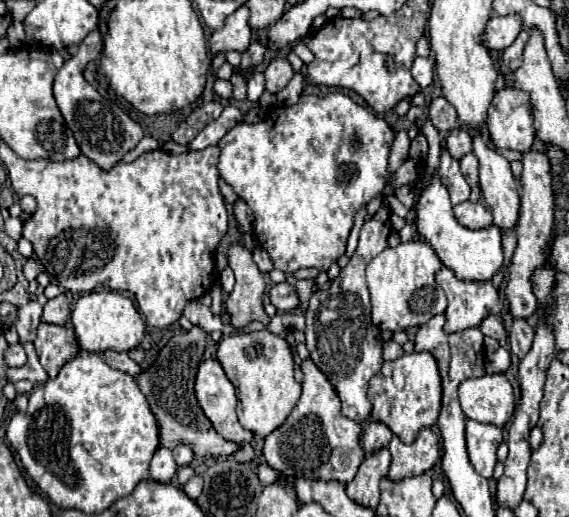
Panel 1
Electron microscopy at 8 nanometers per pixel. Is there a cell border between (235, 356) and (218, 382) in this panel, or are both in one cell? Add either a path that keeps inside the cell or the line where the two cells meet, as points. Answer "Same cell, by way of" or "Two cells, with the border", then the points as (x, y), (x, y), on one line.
Two cells, with the border (213, 356), (220, 361), (226, 376), (231, 381), (236, 382), (238, 420), (246, 430), (253, 432), (255, 435)

